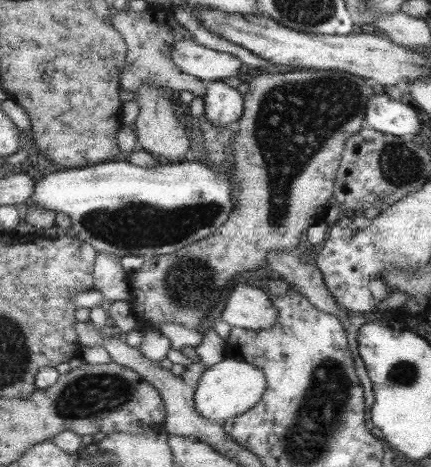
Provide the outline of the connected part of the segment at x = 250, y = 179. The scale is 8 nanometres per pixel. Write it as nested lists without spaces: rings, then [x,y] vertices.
[[[341,70],[267,73],[251,78],[249,89],[243,94],[244,110],[237,122],[237,134],[228,151],[229,156],[235,156],[235,162],[227,160],[234,183],[234,212],[209,237],[193,241],[173,254],[145,258],[143,265],[130,273],[132,311],[140,326],[157,330],[158,324],[173,323],[199,331],[201,322],[217,306],[217,290],[225,292],[237,274],[263,268],[271,250],[293,252],[301,234],[309,226],[322,222],[327,208],[334,202],[334,184],[347,138],[362,132],[366,126],[367,102],[375,94],[373,86],[377,85],[371,79]]]

